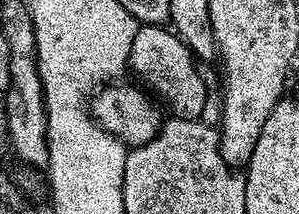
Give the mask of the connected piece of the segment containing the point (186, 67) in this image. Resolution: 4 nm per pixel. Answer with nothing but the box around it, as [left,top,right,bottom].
[128,24,208,120]

